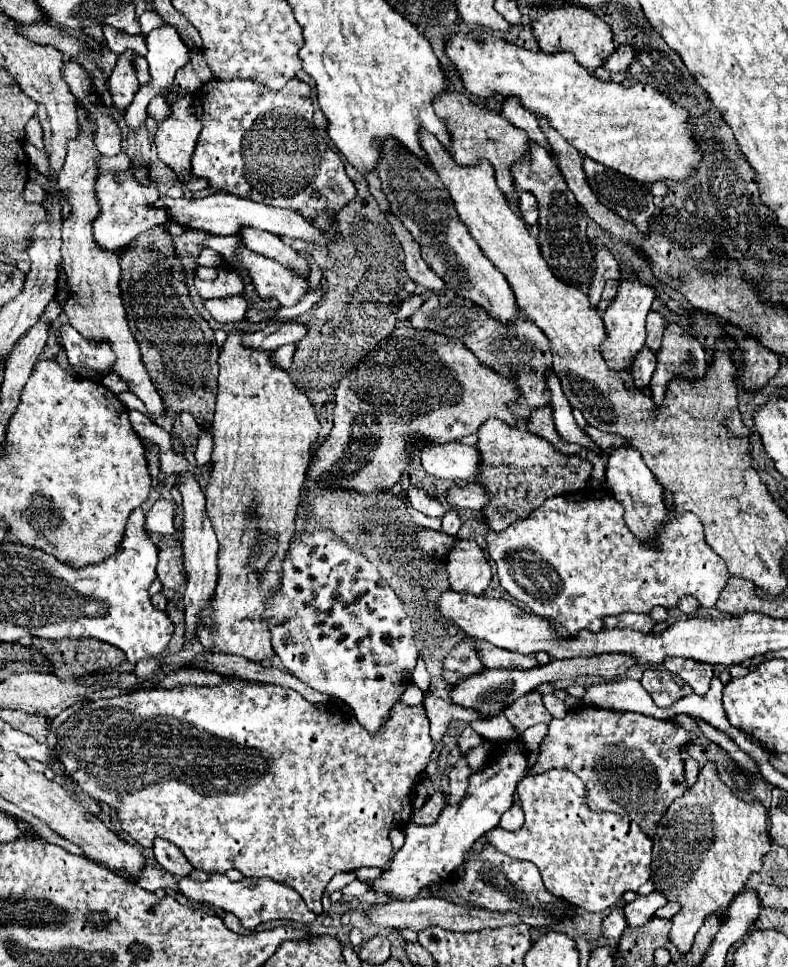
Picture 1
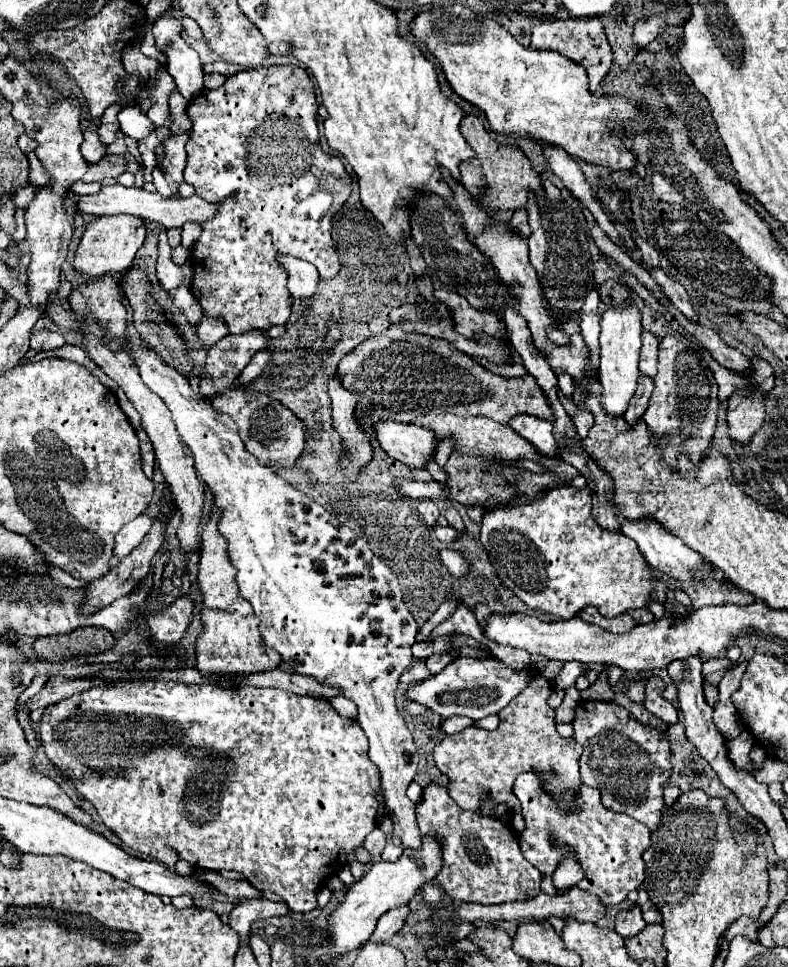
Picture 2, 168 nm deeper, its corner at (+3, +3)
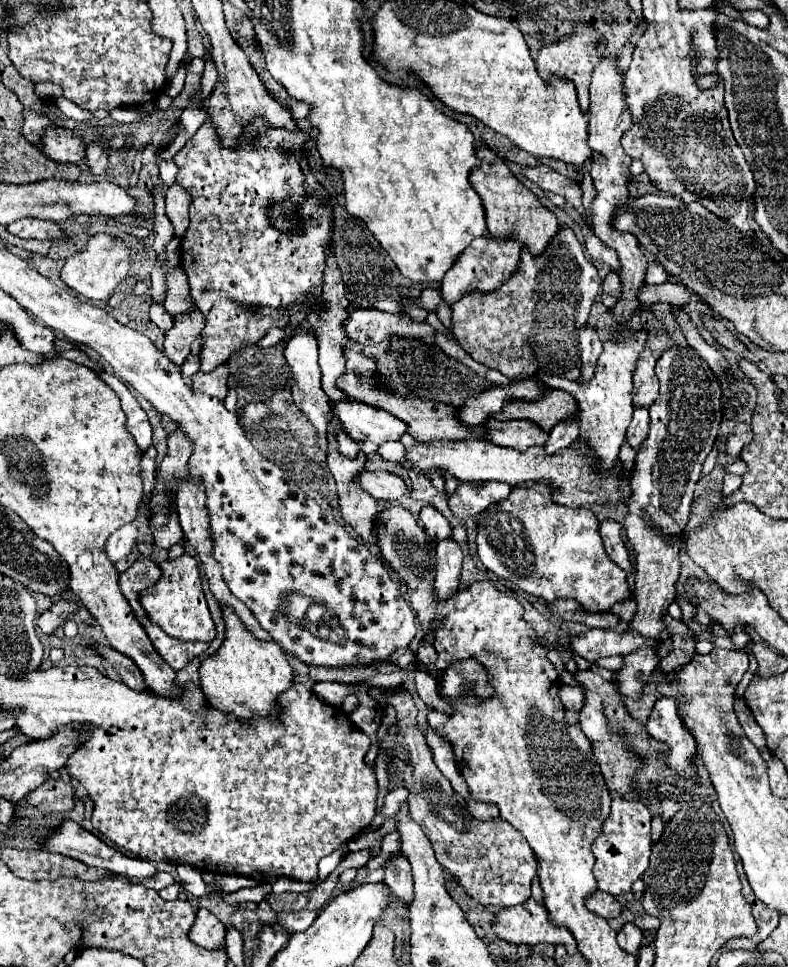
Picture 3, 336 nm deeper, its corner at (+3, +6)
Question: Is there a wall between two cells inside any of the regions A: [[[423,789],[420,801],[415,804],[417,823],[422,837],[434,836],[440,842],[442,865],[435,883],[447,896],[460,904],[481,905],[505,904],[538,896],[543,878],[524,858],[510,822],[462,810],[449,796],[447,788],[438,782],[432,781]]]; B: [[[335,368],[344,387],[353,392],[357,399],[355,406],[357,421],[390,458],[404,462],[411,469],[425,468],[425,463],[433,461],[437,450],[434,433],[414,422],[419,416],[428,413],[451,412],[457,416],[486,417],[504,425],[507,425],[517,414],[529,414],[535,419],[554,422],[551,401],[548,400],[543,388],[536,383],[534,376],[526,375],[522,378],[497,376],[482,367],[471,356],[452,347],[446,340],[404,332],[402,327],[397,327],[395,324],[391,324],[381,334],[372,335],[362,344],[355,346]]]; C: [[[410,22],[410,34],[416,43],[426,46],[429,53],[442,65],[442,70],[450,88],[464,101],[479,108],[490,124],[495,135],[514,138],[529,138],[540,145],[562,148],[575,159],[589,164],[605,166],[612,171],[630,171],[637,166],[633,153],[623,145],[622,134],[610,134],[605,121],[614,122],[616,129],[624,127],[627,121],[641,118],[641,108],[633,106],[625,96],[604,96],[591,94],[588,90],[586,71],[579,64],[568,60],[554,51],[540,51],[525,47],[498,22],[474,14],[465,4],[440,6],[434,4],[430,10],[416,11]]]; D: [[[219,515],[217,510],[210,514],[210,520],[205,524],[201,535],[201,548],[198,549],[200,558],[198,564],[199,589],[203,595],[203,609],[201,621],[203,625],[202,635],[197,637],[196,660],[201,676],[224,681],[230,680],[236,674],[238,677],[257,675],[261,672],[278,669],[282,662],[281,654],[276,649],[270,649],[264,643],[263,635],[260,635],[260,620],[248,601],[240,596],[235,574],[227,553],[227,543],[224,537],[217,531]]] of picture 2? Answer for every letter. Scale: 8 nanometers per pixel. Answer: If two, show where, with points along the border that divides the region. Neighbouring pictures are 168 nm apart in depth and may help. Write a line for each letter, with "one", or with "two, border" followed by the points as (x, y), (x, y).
A: one
B: two, border (413, 422), (381, 418), (375, 420), (369, 426), (372, 429), (372, 435)
C: one
D: one

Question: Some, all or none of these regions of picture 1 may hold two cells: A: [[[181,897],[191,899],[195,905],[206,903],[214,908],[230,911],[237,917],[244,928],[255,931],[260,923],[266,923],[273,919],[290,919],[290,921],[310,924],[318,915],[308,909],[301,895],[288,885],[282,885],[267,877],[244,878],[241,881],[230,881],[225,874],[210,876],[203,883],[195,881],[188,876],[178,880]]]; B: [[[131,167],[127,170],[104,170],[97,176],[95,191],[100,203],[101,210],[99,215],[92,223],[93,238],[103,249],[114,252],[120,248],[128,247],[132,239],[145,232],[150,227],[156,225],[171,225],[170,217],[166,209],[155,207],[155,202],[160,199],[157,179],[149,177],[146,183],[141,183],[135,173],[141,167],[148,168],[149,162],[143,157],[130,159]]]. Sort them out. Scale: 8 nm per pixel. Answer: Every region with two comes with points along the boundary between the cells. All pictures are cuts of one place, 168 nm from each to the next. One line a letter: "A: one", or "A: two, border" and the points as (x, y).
A: one
B: one

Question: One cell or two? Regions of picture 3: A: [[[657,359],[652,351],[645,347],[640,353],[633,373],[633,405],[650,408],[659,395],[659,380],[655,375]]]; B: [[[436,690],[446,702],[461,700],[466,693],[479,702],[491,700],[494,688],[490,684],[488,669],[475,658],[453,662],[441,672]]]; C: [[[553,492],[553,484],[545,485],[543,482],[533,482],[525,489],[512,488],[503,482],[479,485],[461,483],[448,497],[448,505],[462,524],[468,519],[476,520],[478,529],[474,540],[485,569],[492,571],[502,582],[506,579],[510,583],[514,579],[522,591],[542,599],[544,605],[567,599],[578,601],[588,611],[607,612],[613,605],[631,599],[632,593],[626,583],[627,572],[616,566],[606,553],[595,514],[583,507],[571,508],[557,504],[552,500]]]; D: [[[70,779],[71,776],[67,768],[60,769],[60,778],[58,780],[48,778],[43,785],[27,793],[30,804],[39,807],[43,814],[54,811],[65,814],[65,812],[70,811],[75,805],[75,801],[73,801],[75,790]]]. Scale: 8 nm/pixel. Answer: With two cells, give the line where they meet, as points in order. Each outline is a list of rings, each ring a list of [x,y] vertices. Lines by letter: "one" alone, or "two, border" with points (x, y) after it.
A: one
B: one
C: two, border (512, 488), (502, 500), (492, 502), (476, 520)
D: one

